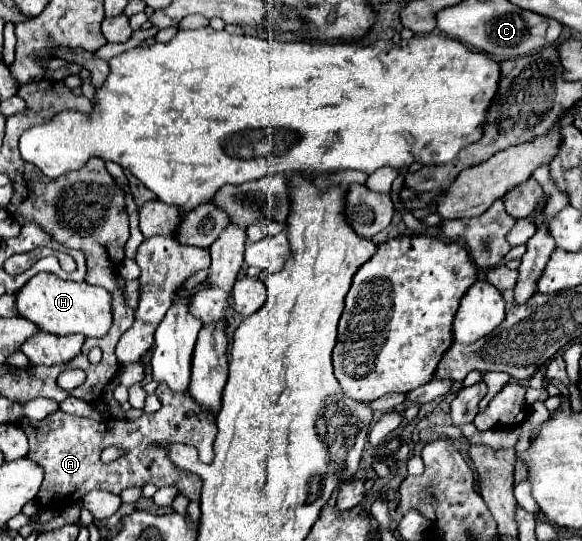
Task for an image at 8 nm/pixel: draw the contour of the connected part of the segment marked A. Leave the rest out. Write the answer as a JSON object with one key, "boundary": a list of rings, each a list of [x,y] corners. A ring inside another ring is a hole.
{"boundary":[[[159,384],[155,394],[161,400],[161,410],[155,414],[143,414],[137,420],[103,420],[95,422],[91,418],[71,416],[61,410],[45,416],[39,422],[29,422],[25,428],[25,418],[17,422],[21,430],[29,438],[29,454],[27,458],[39,464],[45,470],[45,480],[41,484],[41,490],[37,494],[37,502],[41,508],[49,510],[63,510],[65,506],[73,506],[73,502],[79,502],[83,496],[87,496],[91,490],[107,490],[113,494],[119,494],[123,488],[129,486],[175,486],[183,496],[187,496],[191,502],[199,502],[201,496],[201,480],[197,474],[185,472],[175,468],[163,450],[151,448],[153,442],[181,442],[197,446],[203,462],[213,460],[213,442],[217,434],[215,418],[193,402],[189,394],[175,394],[165,384]],[[107,446],[123,448],[123,456],[117,462],[111,462],[105,466],[101,461],[101,452]]]}

